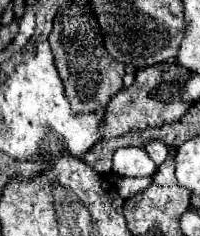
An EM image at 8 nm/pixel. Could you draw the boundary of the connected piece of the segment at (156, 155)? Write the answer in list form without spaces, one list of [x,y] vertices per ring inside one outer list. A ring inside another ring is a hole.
[[[149,140],[146,145],[144,145],[144,149],[146,149],[146,153],[150,155],[150,159],[152,159],[156,165],[162,165],[162,163],[166,161],[166,157],[168,157],[168,147],[166,147],[165,143],[161,140]]]

